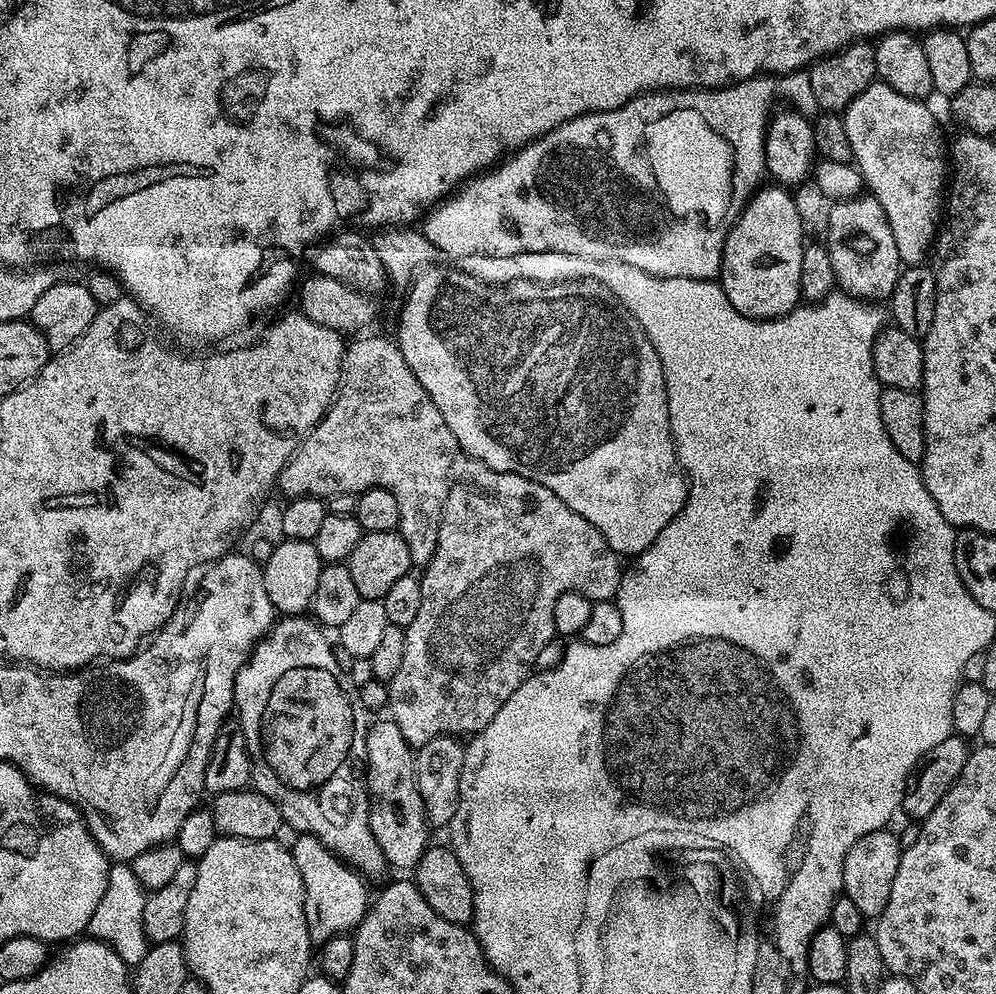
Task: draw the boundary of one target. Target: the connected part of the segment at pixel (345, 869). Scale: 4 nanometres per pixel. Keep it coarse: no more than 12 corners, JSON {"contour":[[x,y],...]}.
{"contour":[[313,836],[291,854],[313,945],[355,930],[369,881]]}

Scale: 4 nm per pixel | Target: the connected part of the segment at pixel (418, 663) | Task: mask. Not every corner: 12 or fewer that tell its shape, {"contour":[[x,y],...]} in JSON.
{"contour":[[457,454],[387,715],[480,732],[622,560]]}

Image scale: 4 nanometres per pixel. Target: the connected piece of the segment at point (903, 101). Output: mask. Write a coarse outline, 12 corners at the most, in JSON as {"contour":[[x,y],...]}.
{"contour":[[873,82],[842,115],[901,265],[929,259],[946,140],[929,105]]}

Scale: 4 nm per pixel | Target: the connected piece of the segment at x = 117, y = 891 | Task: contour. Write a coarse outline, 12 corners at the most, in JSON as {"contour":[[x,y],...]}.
{"contour":[[113,863],[86,929],[129,966],[146,958],[146,890]]}

